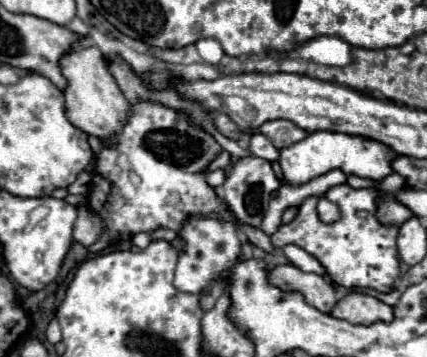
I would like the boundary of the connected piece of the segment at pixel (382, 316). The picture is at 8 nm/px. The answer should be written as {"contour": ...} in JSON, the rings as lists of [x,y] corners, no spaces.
{"contour":[[[351,292],[343,300],[337,302],[331,316],[347,320],[351,324],[373,324],[373,322],[391,322],[393,308],[379,302],[373,296]]]}

